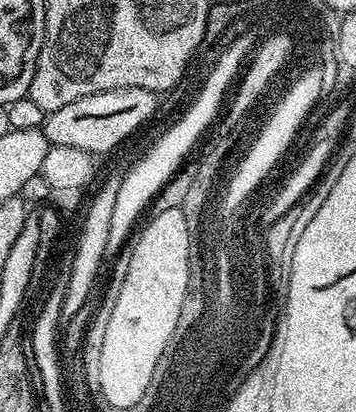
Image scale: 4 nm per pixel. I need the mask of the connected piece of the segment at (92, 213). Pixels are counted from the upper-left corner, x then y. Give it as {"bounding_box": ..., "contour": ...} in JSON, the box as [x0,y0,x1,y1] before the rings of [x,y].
{"bounding_box":[57,159,129,328],"contour":[[[114,159],[108,175],[104,178],[104,183],[100,187],[98,187],[99,185],[95,187],[96,195],[93,196],[92,203],[89,204],[88,211],[84,214],[84,227],[80,230],[80,243],[77,244],[76,255],[72,258],[72,270],[67,271],[68,286],[65,288],[65,300],[62,301],[57,322],[60,328],[68,326],[70,320],[74,320],[75,314],[82,309],[82,304],[86,304],[90,284],[94,284],[94,280],[98,278],[98,268],[102,264],[102,252],[106,252],[106,239],[110,236],[110,216],[113,215],[114,204],[117,202],[118,188],[121,187],[129,167],[129,160]]]}

